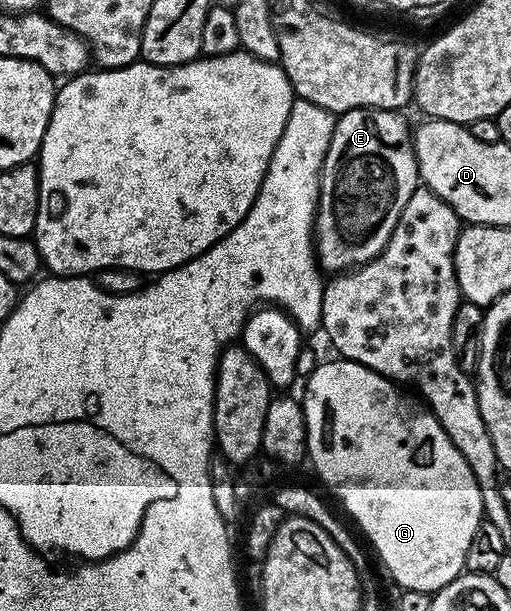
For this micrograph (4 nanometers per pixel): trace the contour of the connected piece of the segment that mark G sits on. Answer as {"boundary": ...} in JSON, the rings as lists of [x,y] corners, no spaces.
{"boundary":[[[343,358],[335,359],[328,360],[325,364],[324,361],[317,363],[315,370],[306,380],[308,389],[305,390],[304,396],[302,395],[302,403],[308,427],[307,459],[310,464],[312,460],[317,474],[324,479],[325,486],[340,499],[341,506],[356,519],[357,526],[364,531],[365,538],[372,543],[373,550],[380,555],[380,560],[388,567],[389,574],[401,584],[399,587],[409,592],[434,594],[465,571],[464,563],[466,562],[466,550],[470,547],[470,538],[474,538],[474,530],[478,530],[481,520],[485,519],[478,482],[474,478],[470,466],[466,466],[466,458],[462,458],[462,454],[456,449],[454,442],[450,442],[446,430],[442,430],[436,415],[419,399],[411,400],[404,393],[407,391],[401,390],[393,381],[358,362]]]}

